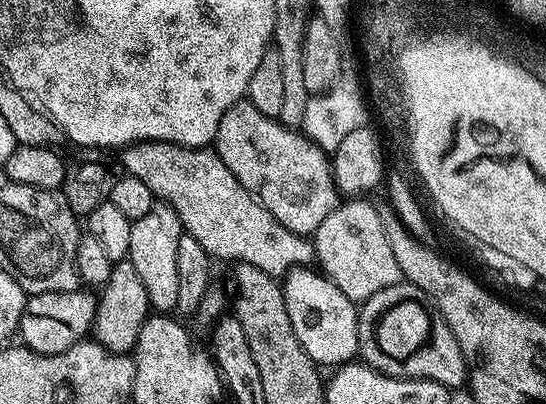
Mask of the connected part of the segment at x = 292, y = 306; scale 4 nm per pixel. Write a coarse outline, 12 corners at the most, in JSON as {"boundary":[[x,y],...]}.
{"boundary":[[304,266],[282,285],[292,328],[314,363],[358,353],[358,308]]}

